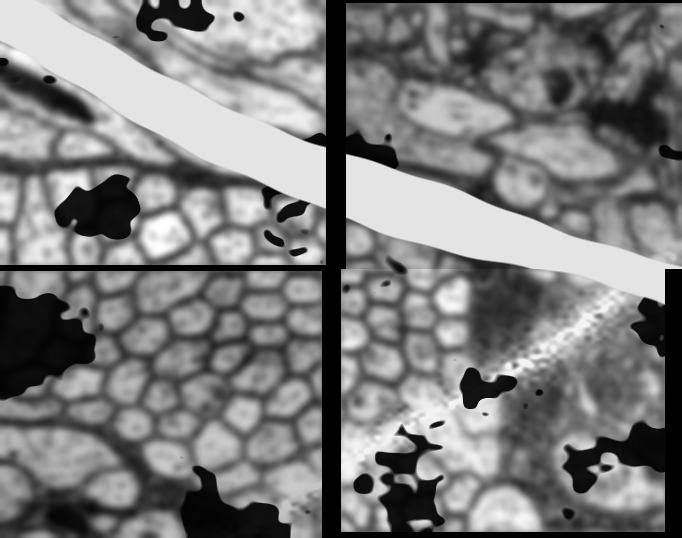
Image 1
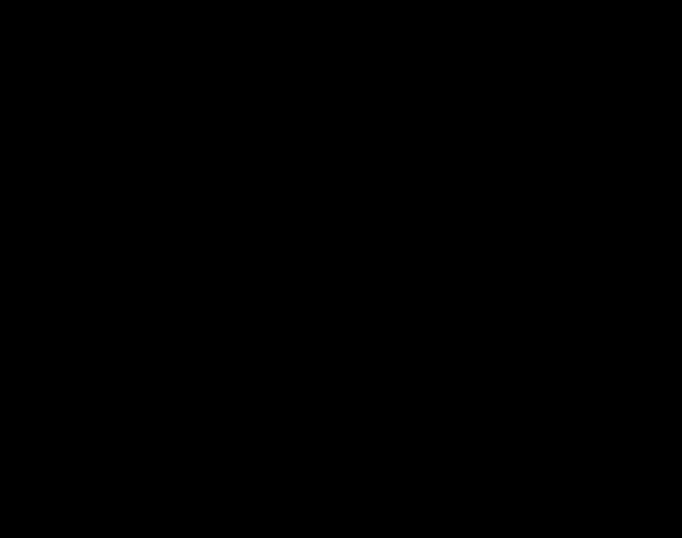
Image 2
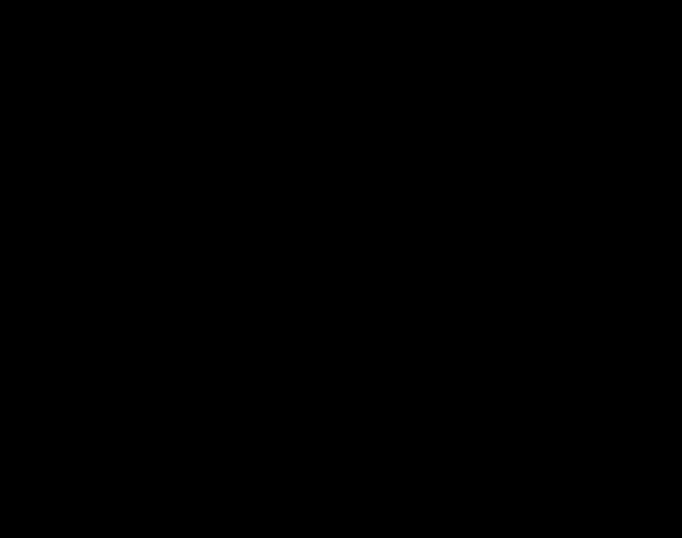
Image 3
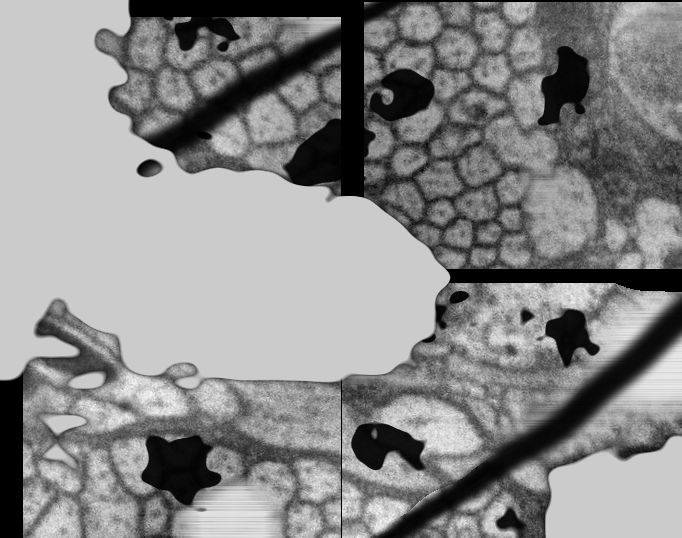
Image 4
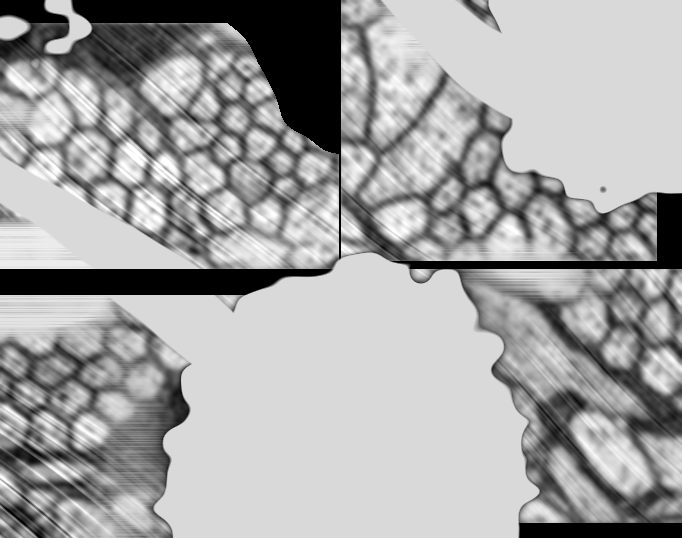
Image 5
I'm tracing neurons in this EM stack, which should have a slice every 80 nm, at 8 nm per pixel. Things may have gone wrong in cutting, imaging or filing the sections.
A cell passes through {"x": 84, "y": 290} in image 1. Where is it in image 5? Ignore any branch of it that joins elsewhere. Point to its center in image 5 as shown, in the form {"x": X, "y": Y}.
{"x": 485, "y": 152}

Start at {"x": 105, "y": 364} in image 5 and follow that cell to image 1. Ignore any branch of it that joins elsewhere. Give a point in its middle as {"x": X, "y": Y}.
{"x": 422, "y": 351}

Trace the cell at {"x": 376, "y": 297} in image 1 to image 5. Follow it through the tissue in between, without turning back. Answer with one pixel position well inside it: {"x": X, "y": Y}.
{"x": 28, "y": 394}

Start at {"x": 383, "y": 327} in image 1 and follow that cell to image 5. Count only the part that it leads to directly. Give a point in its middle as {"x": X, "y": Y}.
{"x": 50, "y": 371}

